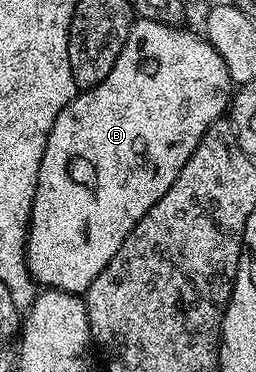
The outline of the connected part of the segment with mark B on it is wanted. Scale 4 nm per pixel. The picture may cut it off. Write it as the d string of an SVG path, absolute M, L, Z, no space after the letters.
M137 17L126 36L126 44L118 60L114 60L114 68L110 68L110 76L106 76L102 84L77 93L72 102L66 104L62 112L58 112L58 120L54 120L54 128L50 128L50 136L46 140L46 152L42 152L42 168L38 168L38 184L34 192L32 218L28 221L26 261L33 279L41 287L64 290L67 294L83 295L89 284L98 276L98 272L102 272L102 268L106 268L106 264L114 260L114 252L122 248L126 236L130 236L138 220L142 220L142 216L146 216L146 212L150 212L150 208L154 208L154 204L158 204L158 200L166 196L170 184L178 180L178 172L182 172L186 160L190 160L194 148L198 148L198 140L202 140L206 128L210 128L214 120L225 117L234 93L234 83L232 77L226 72L226 64L222 64L222 56L214 52L207 38L199 33L191 34L184 29L180 26L167 26L149 18Z

